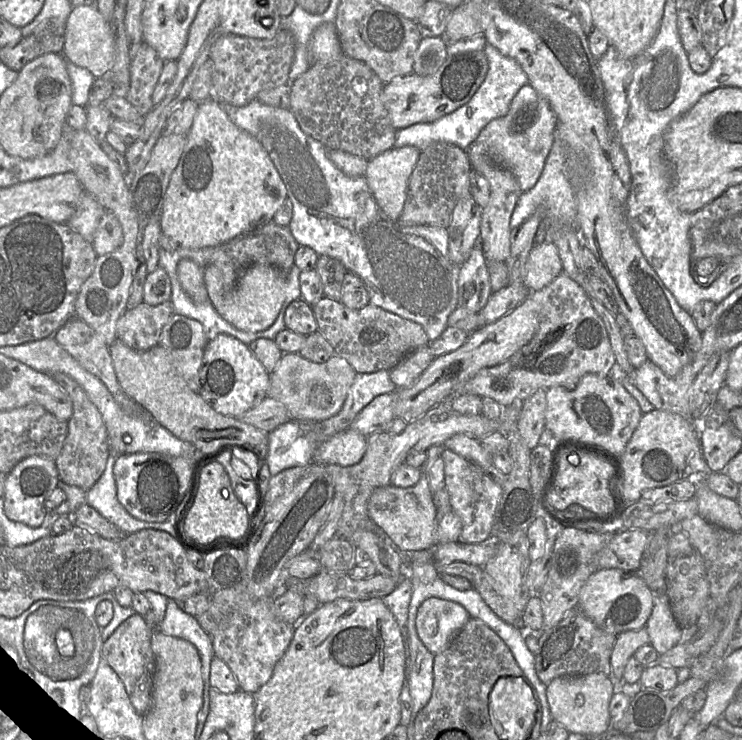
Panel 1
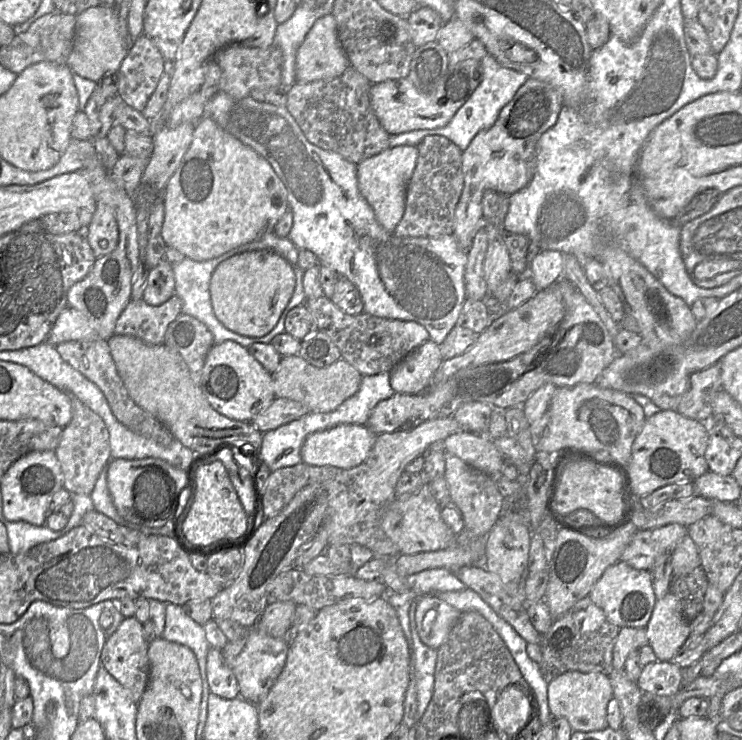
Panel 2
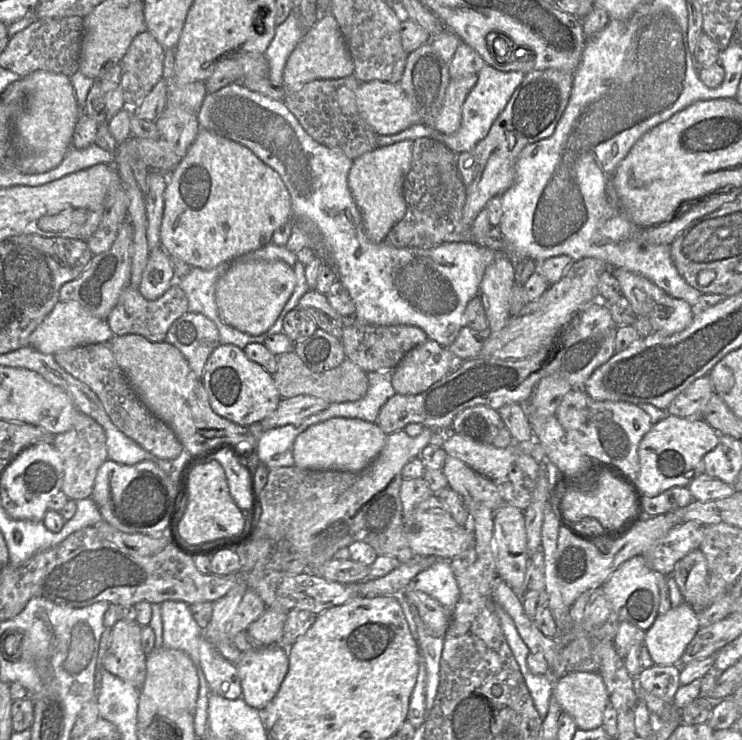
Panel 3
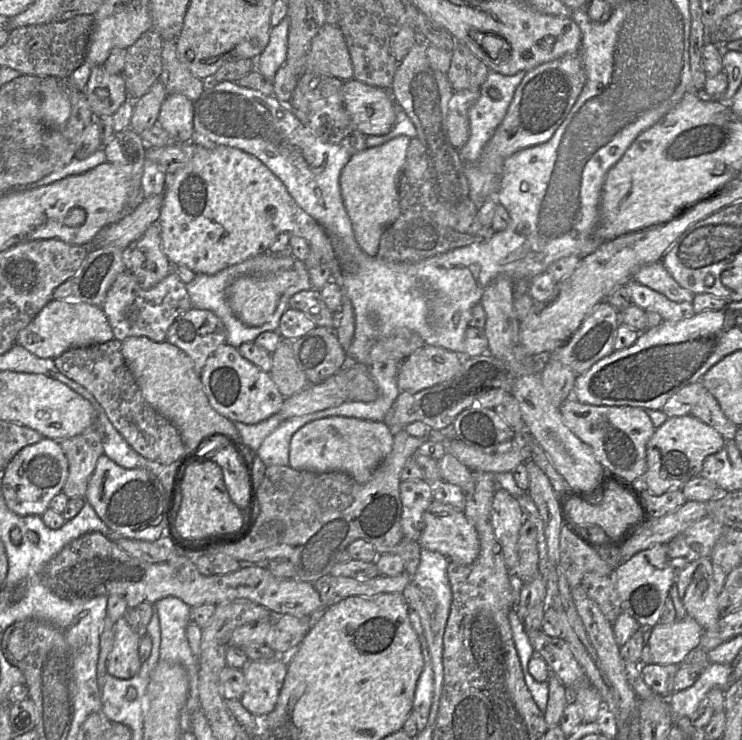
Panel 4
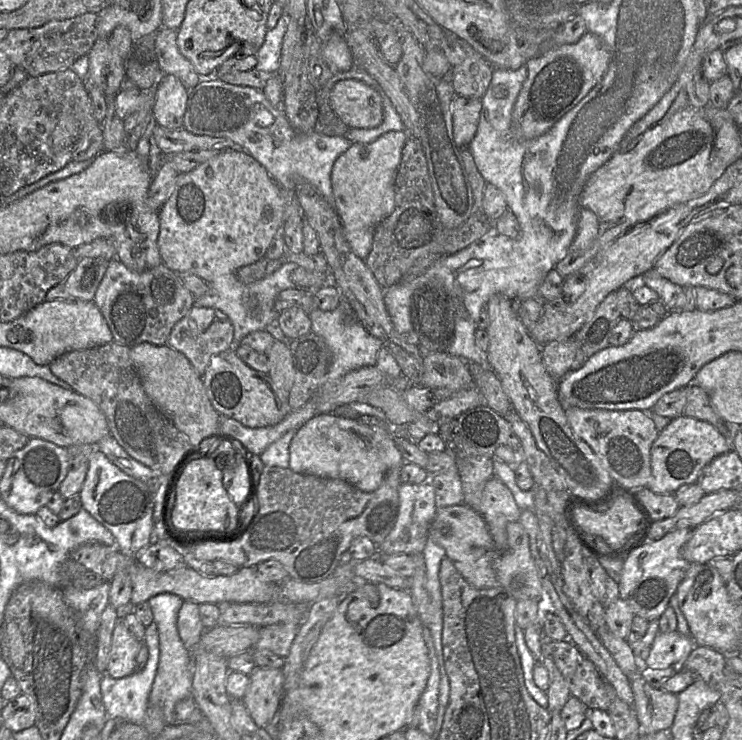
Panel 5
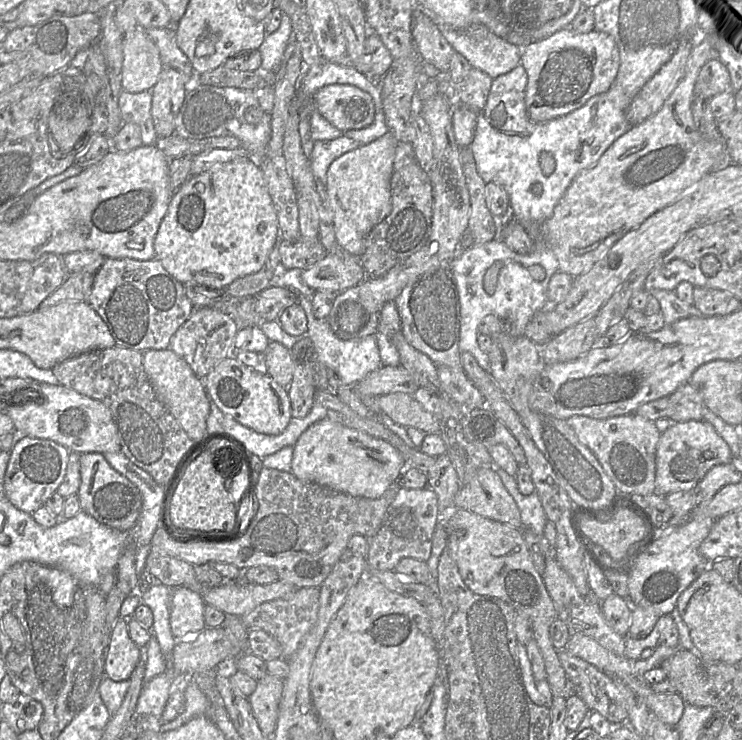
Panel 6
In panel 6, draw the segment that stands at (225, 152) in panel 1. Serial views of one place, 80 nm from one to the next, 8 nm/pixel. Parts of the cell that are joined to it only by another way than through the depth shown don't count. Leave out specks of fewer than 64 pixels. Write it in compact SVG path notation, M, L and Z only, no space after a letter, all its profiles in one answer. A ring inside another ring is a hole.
M245 156L190 177L170 200L154 239L155 258L182 284L223 291L236 279L259 272L279 242L277 212L258 162Z

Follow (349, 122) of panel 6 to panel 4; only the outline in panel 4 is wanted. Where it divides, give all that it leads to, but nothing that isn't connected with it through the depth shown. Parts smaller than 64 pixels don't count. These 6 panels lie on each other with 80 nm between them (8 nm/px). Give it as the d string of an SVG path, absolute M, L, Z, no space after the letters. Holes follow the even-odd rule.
M353 78L344 82L342 98L352 122L366 136L385 135L392 130L398 107L389 90Z

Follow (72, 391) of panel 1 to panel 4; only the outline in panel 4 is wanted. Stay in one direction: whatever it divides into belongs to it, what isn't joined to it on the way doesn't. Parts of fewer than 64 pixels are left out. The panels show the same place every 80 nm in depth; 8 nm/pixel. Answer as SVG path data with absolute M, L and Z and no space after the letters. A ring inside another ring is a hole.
M92 427L58 442L68 463L68 475L61 491L68 498L84 498L98 458L104 454L101 437Z

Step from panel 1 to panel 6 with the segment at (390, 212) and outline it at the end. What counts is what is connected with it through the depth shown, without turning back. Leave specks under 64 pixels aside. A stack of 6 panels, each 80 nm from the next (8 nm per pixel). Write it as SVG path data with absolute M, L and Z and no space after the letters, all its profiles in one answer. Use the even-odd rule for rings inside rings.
M387 132L373 142L341 155L328 169L325 187L333 211L337 243L357 257L365 250L369 232L391 212L390 181L398 143L393 134Z

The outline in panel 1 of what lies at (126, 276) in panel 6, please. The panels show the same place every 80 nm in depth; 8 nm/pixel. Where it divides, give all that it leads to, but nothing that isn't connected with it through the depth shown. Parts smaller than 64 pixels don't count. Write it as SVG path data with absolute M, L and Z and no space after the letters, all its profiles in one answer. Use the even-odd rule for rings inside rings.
M171 301L158 306L144 302L127 309L116 326L117 339L137 351L146 351L159 345L163 327L175 314Z

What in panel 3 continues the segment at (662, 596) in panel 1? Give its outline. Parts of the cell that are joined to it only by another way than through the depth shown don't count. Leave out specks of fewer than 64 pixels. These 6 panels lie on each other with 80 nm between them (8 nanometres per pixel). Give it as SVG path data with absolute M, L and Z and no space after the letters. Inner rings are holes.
M683 602L667 613L657 615L654 623L645 631L643 643L655 664L679 664L687 645L699 629L696 613Z

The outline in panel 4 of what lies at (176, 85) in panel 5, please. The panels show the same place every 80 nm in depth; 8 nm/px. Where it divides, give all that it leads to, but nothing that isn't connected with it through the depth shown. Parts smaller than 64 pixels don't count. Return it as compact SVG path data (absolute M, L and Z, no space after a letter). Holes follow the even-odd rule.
M182 94L167 95L163 101L157 123L176 143L189 143L195 133L193 102Z

